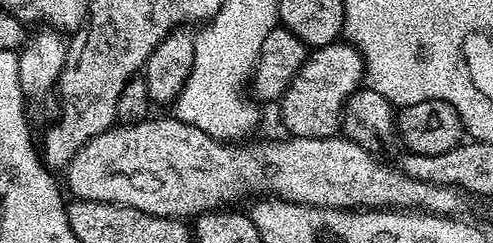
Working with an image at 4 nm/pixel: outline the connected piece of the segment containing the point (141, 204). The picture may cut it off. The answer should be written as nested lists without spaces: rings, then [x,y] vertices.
[[[169,115],[162,116],[159,120],[147,118],[141,120],[138,124],[124,124],[115,126],[104,134],[92,138],[83,148],[79,148],[77,154],[70,160],[69,168],[65,169],[64,176],[70,183],[71,197],[79,200],[95,200],[96,202],[108,202],[109,204],[123,204],[132,206],[136,210],[144,210],[153,216],[172,216],[175,218],[197,218],[204,212],[217,212],[225,209],[227,206],[234,206],[237,200],[242,200],[245,196],[249,198],[258,198],[263,194],[269,194],[271,197],[280,200],[291,200],[297,204],[310,204],[314,208],[345,208],[347,210],[413,210],[418,214],[429,214],[432,216],[449,216],[451,218],[462,214],[466,208],[467,193],[461,188],[444,186],[443,184],[433,184],[432,182],[420,182],[420,178],[408,178],[408,174],[401,172],[393,163],[385,164],[375,153],[365,149],[364,146],[357,145],[356,142],[343,138],[341,135],[329,136],[328,138],[300,138],[299,136],[290,136],[286,140],[262,140],[259,144],[250,144],[254,142],[238,143],[217,140],[204,130],[196,126],[188,126],[186,122],[180,122],[171,118]]]

